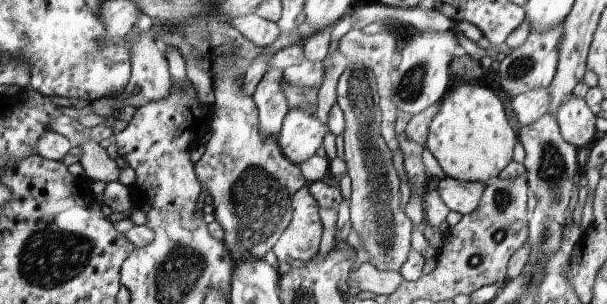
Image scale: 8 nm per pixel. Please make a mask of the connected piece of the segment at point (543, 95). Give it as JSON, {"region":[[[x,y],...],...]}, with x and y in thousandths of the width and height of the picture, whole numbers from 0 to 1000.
{"region":[[[906,286],[883,289],[867,309],[857,309],[845,322],[843,362],[850,375],[857,408],[870,414],[893,388],[906,355]]]}

